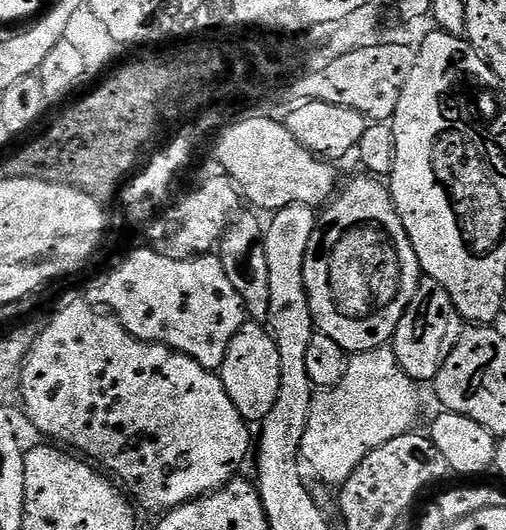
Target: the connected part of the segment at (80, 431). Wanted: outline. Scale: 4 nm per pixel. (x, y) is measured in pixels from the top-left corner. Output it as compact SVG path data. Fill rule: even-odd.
M84 298L72 300L65 308L58 309L53 314L52 321L41 327L40 337L33 343L32 351L24 360L24 366L18 373L19 380L20 400L24 403L24 412L28 415L29 422L44 435L41 437L51 438L53 441L83 454L89 461L95 462L105 473L115 477L131 493L137 505L145 504L146 507L153 508L156 514L188 504L200 496L207 496L208 493L216 492L225 484L229 484L239 473L236 471L247 460L249 463L250 453L254 448L254 432L253 429L252 432L248 429L251 428L249 421L244 420L242 414L238 414L234 402L230 402L230 394L226 394L226 386L222 386L219 375L213 369L204 368L194 358L181 352L175 352L173 348L167 348L164 344L151 344L134 338L134 334L126 331L115 316L101 310L97 305L89 304Z

